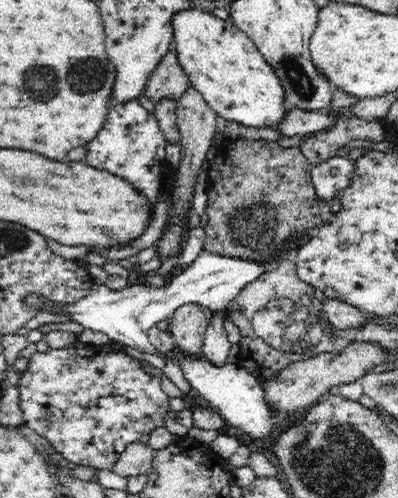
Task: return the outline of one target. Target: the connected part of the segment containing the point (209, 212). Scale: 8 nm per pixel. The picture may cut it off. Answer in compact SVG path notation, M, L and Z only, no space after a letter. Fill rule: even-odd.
M238 137L235 140L224 138L216 150L216 157L208 166L204 219L195 212L188 217L192 220L192 228L203 224L205 230L203 248L208 252L248 259L271 259L280 247L287 245L294 229L304 229L310 240L316 228L322 226L320 206L310 177L313 164L300 154L299 148L284 148L278 141Z

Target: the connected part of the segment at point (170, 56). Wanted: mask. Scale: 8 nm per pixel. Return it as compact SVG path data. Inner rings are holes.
M170 50L156 65L156 69L148 78L144 95L153 100L154 104L164 98L178 100L190 86L188 76L177 62L176 52Z

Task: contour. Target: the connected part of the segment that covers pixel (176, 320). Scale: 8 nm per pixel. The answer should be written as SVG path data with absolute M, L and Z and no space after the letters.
M198 304L180 306L172 314L168 331L170 332L176 349L191 357L202 357L205 329L209 320Z

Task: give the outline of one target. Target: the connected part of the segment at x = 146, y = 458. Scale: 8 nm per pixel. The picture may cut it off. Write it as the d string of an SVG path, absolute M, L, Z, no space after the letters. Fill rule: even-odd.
M130 441L121 450L120 456L110 465L110 470L117 475L128 478L128 476L140 476L150 470L156 451L151 445Z

